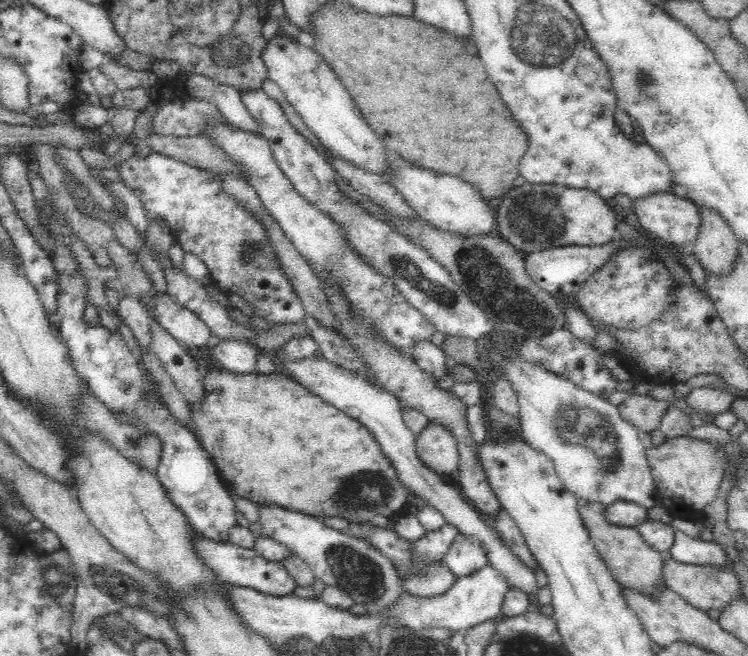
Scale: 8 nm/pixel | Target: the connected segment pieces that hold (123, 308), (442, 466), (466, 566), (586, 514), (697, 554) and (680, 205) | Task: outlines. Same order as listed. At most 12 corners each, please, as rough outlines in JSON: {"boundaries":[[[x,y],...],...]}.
{"boundaries":[[[127,293],[118,314],[142,349],[150,349],[147,307]],[[429,421],[416,454],[440,476],[458,469],[458,441]],[[459,534],[443,562],[454,576],[487,564],[487,550],[473,536]],[[578,499],[580,518],[621,586],[656,594],[665,554],[636,527],[606,522]],[[675,532],[666,555],[684,564],[728,567],[713,540]],[[671,190],[632,201],[641,230],[691,247],[700,207]]]}

